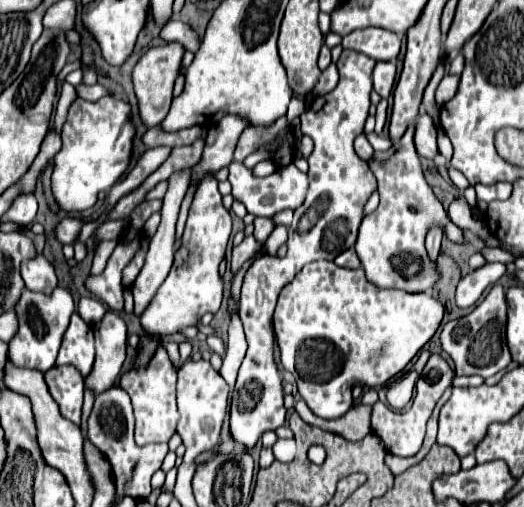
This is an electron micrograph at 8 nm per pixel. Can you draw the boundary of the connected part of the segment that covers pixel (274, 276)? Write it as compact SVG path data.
M344 50L338 60L340 82L326 94L318 96L312 106L300 116L302 134L308 134L314 142L314 150L308 156L308 194L302 206L294 210L282 210L274 214L274 224L288 226L288 252L284 258L264 254L258 258L244 276L240 296L240 320L248 342L248 352L238 372L232 408L230 408L230 432L236 442L252 448L266 430L276 430L284 424L286 408L282 402L282 374L274 360L274 330L272 312L280 290L292 282L296 272L312 260L334 260L336 254L348 250L356 242L358 226L362 222L362 208L370 194L376 190L376 178L368 170L368 164L354 152L354 138L364 132L364 122L370 108L372 92L372 62L364 54Z

